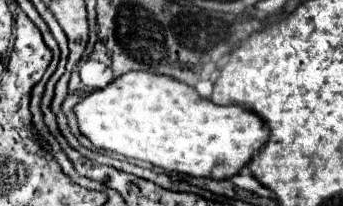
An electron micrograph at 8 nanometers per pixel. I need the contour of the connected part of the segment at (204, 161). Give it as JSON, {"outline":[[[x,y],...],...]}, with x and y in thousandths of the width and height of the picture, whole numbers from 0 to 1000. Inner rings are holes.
{"outline":[[[420,345],[350,364],[315,422],[245,471],[216,539],[233,636],[274,714],[560,859],[682,859],[787,665],[781,607],[746,549],[694,510],[630,510],[531,393]]]}

